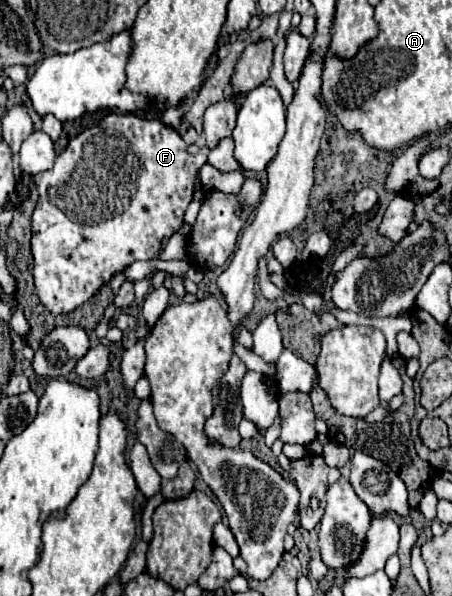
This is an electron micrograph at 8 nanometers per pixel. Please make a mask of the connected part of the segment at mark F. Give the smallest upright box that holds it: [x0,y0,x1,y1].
[32,113,210,315]

